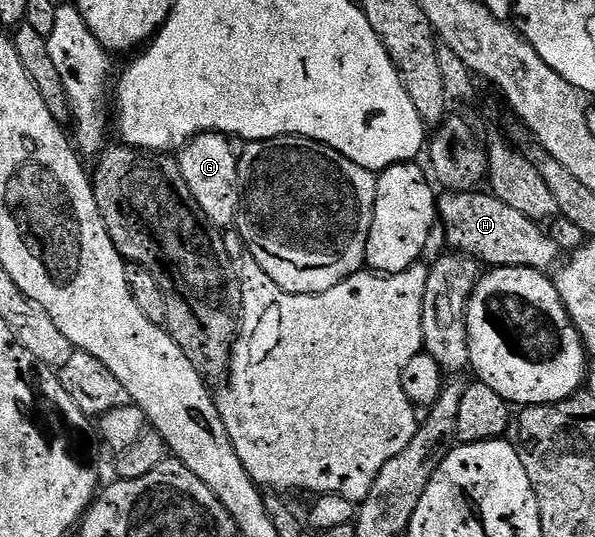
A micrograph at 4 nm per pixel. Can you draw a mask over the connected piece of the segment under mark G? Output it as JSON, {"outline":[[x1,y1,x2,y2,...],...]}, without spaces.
{"outline":[[200,133,176,153,180,175,184,175,184,183,188,191,192,191,192,199,196,199,200,211,204,211,204,215,219,231,225,231,235,224,242,204,242,187,238,183,239,154,236,149,234,153,230,144,231,138,225,133]]}

